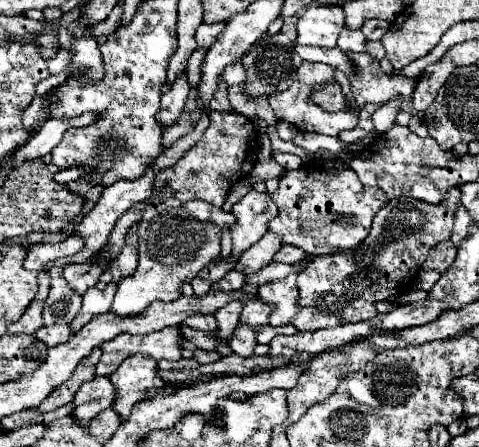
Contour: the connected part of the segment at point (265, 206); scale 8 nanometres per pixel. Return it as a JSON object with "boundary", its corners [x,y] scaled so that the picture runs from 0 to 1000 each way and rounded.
{"boundary":[[[522,425],[497,456],[489,456],[484,479],[497,492],[480,515],[484,577],[493,582],[509,559],[518,559],[555,523],[559,497],[580,479],[580,461],[564,434]]]}

